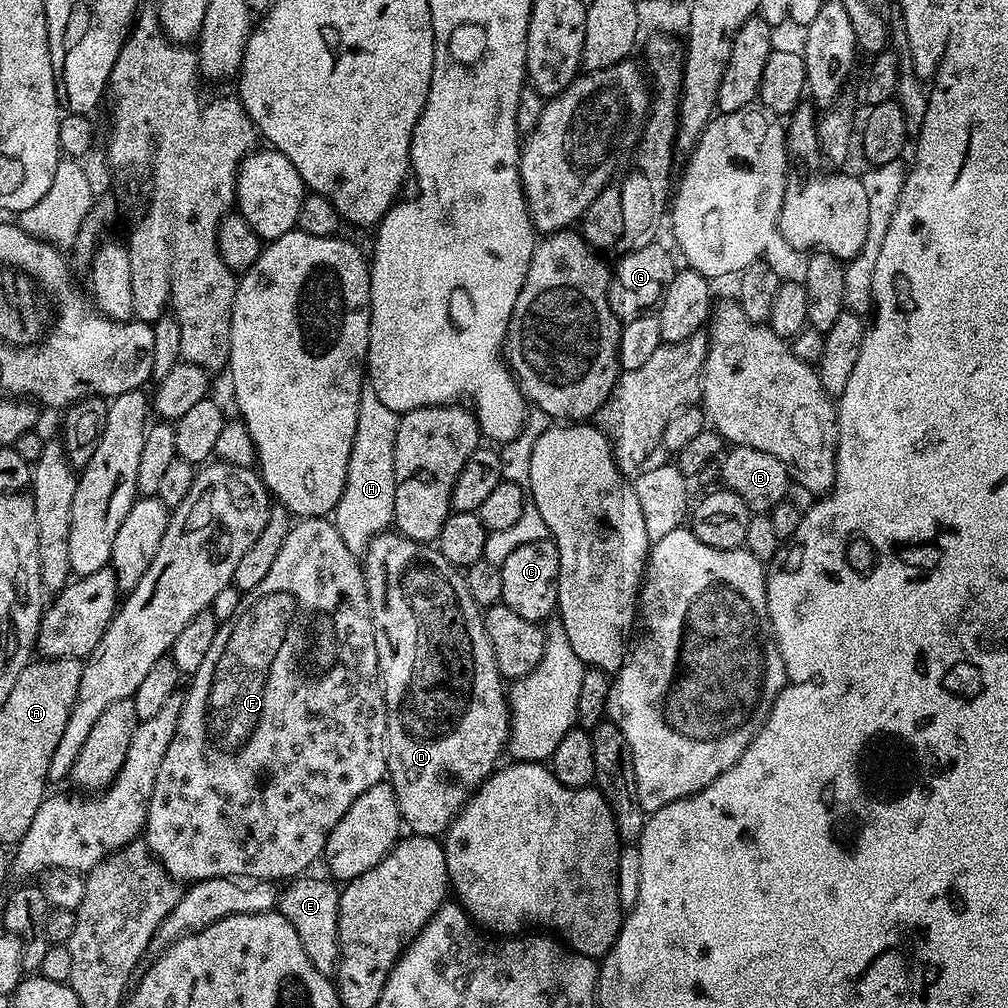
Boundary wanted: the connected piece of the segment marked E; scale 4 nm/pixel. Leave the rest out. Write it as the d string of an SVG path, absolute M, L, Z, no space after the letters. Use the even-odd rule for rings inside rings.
M301 874L285 883L278 892L278 911L294 926L306 950L306 958L323 976L331 977L340 962L340 939L338 938L338 902L340 888L331 879L319 880L313 874Z

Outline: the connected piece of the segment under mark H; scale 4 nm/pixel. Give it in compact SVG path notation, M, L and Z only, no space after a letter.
M365 386L360 392L358 426L354 430L354 446L350 450L350 466L346 470L346 486L334 513L334 523L350 554L363 557L375 536L393 527L394 518L394 446L400 416L383 404L374 390Z

